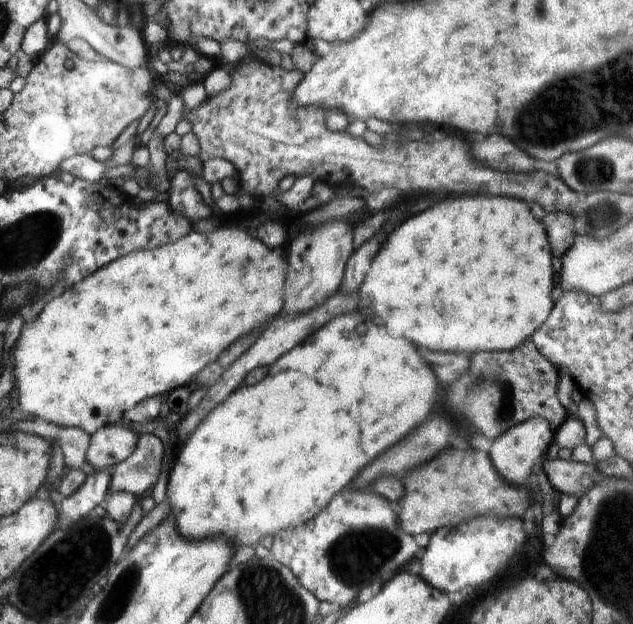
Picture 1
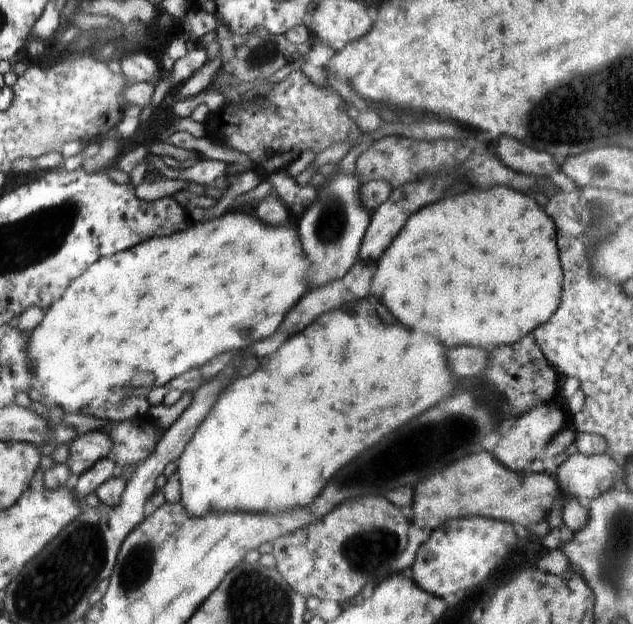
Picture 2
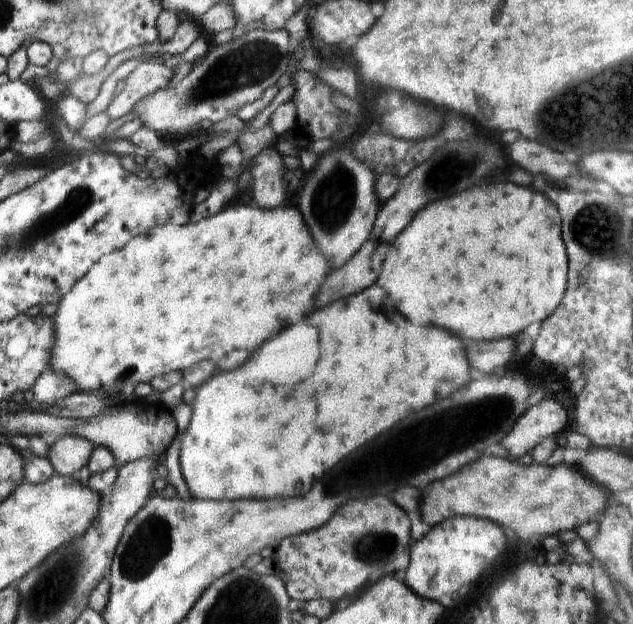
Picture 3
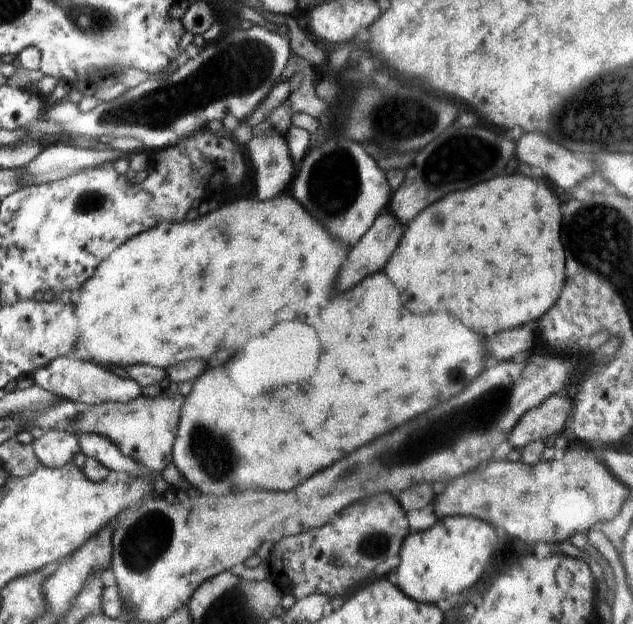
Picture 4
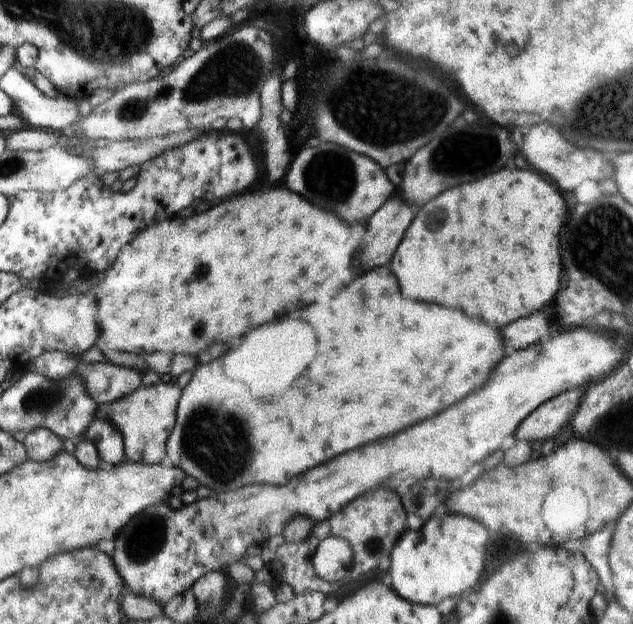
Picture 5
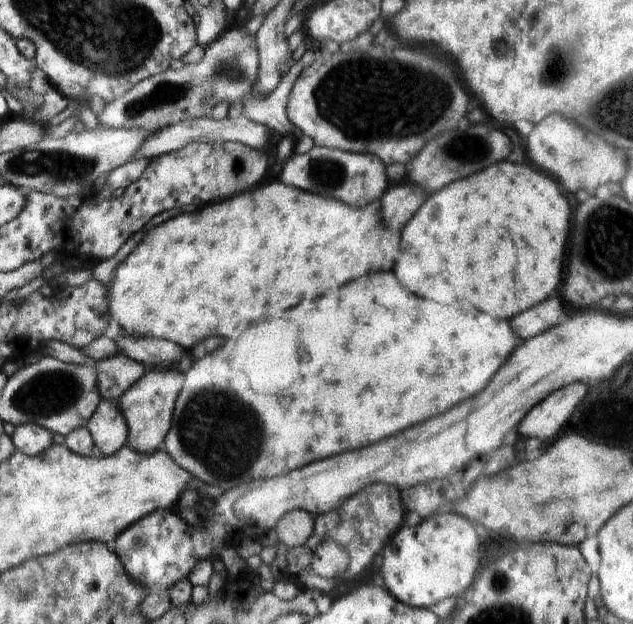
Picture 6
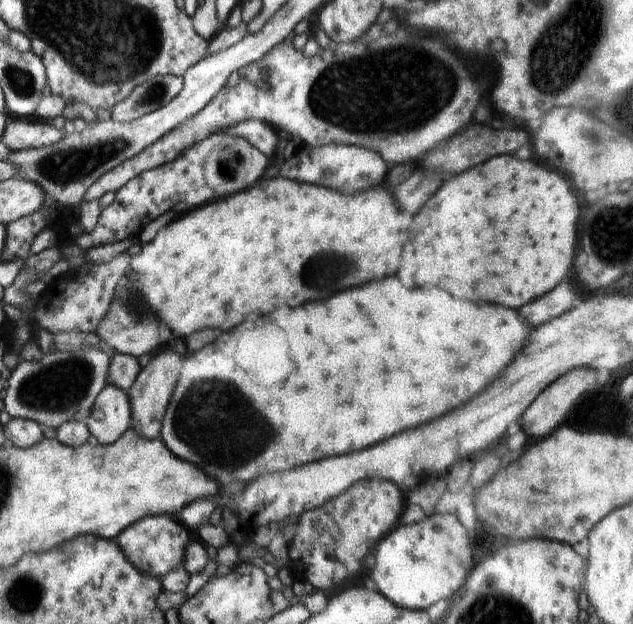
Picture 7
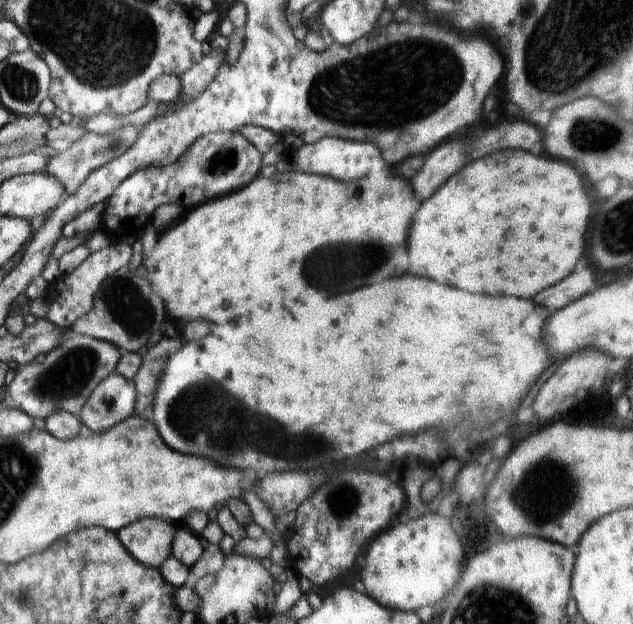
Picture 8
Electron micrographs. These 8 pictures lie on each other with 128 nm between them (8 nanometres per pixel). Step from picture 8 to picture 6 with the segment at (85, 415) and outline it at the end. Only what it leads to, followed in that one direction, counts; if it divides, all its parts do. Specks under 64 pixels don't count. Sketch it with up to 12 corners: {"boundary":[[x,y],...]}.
{"boundary":[[101,399],[87,429],[102,456],[128,443],[116,401]]}

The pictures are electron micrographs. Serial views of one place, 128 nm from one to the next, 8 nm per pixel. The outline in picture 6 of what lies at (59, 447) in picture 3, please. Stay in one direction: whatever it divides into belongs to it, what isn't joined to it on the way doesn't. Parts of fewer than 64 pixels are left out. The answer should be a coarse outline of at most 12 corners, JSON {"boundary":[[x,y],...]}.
{"boundary":[[34,423],[15,426],[11,439],[36,456],[53,445],[51,432]]}

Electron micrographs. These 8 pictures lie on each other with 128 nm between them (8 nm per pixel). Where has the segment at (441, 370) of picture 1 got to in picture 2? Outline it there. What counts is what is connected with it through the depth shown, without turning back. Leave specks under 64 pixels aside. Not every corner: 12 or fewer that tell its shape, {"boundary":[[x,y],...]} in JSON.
{"boundary":[[477,345],[448,348],[453,376],[472,378],[487,366],[488,350]]}

